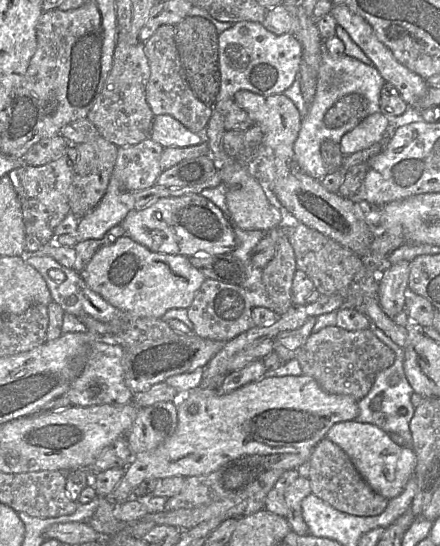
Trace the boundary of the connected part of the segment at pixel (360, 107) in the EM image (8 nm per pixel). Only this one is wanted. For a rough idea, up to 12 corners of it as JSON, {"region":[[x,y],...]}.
{"region":[[343,96],[324,115],[331,128],[367,116],[368,101]]}

